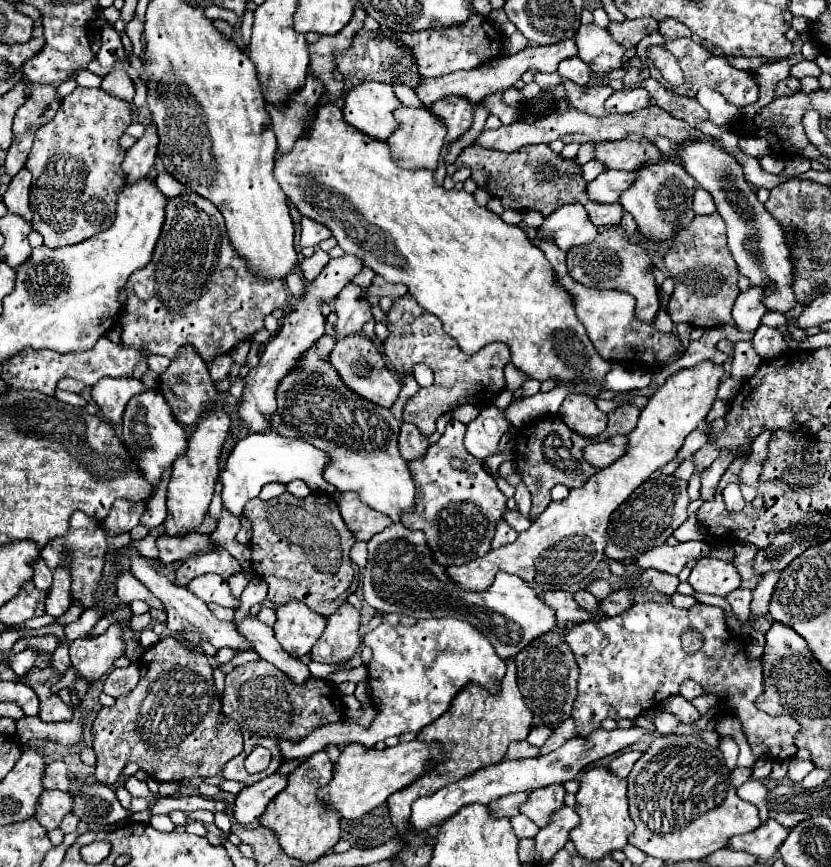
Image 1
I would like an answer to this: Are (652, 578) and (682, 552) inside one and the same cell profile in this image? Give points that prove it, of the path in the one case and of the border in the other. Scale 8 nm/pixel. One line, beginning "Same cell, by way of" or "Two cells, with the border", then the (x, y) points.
Two cells, with the border (641, 571), (650, 568), (655, 568), (659, 569), (659, 571), (670, 573), (672, 576), (677, 576)

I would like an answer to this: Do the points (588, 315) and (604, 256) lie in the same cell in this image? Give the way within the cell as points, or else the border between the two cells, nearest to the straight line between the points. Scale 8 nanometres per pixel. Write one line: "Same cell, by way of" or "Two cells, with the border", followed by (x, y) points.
Two cells, with the border (567, 253), (566, 266), (568, 267), (569, 275), (575, 281), (590, 288), (617, 290), (632, 295), (634, 300), (636, 300), (635, 317), (643, 323)

